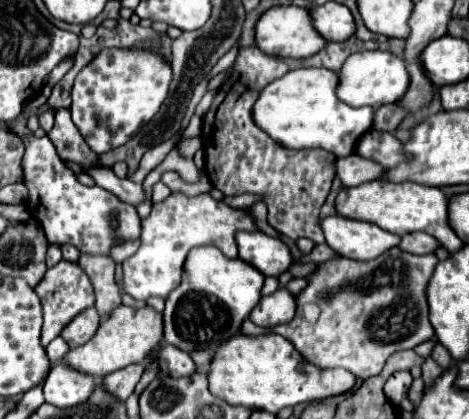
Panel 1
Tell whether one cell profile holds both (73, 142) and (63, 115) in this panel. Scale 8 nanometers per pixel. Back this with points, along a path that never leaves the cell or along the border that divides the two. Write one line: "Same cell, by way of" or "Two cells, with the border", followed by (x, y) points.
Same cell, by way of (68, 129)

